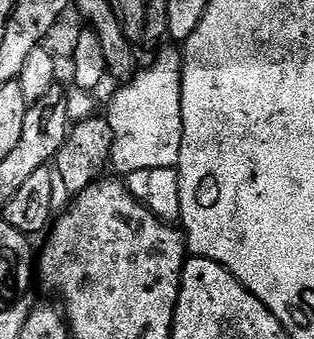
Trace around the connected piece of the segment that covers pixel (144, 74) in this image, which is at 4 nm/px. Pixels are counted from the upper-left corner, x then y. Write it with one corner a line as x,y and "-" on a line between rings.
179,50
164,51
148,68
137,70
136,74
131,80
125,82
123,85
117,86
116,94
113,95
110,103
107,104
106,122
110,125
113,133
112,154
110,156
111,168
115,168
121,176
127,177
132,172
142,171
142,169
156,169
156,168
177,168
180,164
181,147
182,147
182,72
184,65
182,62
182,55

